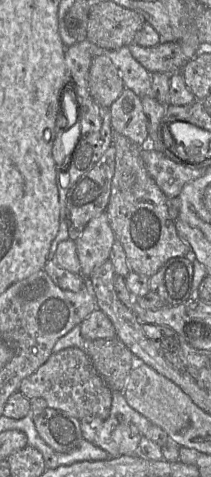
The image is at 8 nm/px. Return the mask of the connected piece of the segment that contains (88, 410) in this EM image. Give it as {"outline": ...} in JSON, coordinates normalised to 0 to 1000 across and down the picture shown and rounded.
{"outline":[[[374,730],[246,742],[90,813],[128,836],[204,834],[227,853],[299,862],[384,883],[502,881],[521,870],[536,822],[450,776],[417,744]]]}

